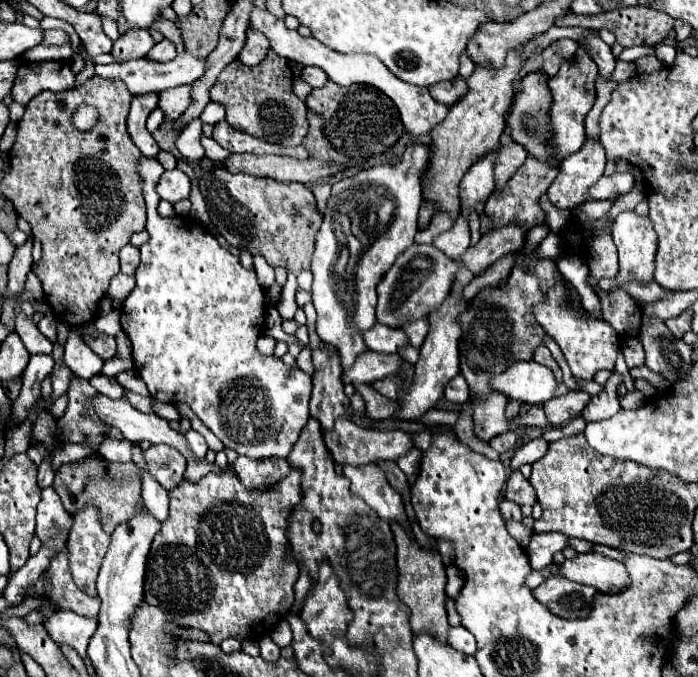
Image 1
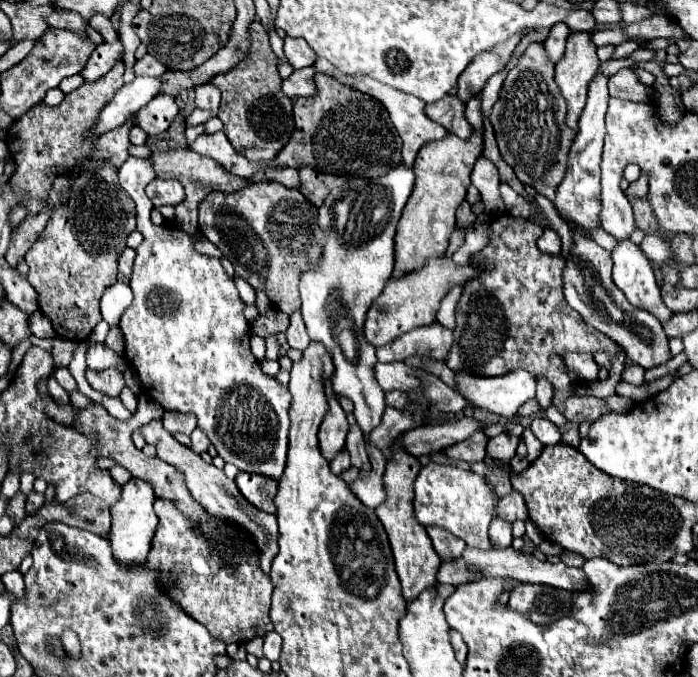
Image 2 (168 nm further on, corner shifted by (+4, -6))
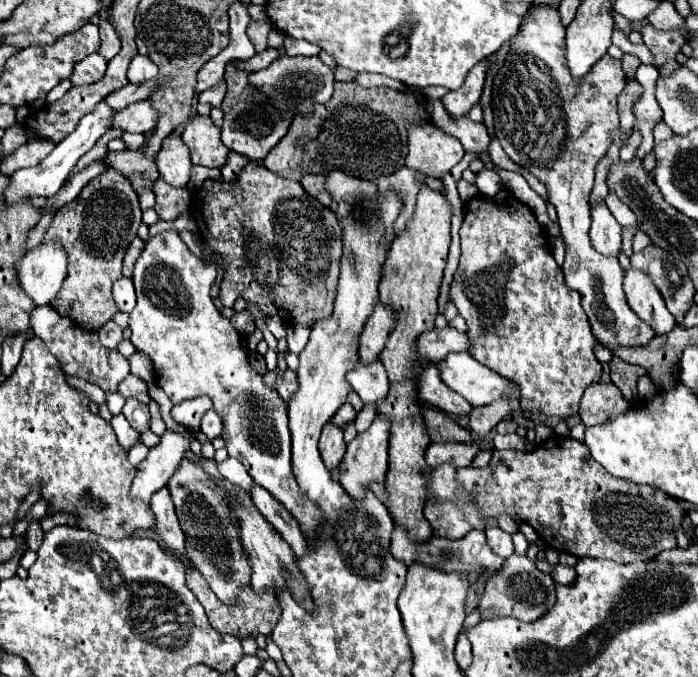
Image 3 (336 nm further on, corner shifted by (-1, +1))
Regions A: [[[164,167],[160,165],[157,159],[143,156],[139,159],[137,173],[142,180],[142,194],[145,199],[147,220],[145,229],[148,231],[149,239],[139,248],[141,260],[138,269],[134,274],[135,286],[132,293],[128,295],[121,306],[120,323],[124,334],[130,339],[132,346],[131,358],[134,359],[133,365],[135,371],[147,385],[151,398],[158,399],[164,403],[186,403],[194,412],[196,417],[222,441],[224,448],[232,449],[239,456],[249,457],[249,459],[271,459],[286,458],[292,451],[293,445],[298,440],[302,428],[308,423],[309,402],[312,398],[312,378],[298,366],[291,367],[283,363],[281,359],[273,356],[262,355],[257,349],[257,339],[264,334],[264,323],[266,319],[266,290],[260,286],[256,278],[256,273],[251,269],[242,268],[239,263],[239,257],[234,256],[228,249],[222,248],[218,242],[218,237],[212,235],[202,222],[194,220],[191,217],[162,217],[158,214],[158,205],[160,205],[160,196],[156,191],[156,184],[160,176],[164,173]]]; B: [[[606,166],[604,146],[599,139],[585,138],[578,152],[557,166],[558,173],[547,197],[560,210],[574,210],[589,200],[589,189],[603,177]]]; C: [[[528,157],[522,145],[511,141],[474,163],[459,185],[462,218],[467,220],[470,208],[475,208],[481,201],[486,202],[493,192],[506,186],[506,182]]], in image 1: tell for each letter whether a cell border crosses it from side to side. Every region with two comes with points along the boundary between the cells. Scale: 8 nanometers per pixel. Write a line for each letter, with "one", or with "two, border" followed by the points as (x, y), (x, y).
A: one
B: one
C: two, border (497, 152), (493, 162), (494, 191)

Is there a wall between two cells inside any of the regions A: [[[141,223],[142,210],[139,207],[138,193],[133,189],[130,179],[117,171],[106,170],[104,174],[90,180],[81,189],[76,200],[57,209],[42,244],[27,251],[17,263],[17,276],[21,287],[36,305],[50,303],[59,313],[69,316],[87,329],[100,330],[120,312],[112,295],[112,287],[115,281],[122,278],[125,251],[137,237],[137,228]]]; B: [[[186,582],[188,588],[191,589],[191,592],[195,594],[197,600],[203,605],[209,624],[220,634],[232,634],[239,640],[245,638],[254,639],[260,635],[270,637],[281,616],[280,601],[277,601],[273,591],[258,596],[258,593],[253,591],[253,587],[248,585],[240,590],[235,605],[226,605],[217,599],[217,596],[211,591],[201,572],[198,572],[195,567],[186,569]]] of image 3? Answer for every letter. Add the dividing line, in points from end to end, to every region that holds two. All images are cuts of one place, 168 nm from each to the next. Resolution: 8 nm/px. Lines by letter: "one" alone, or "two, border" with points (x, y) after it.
A: two, border (43, 241), (57, 241), (67, 255), (66, 276), (56, 296), (50, 303)
B: one

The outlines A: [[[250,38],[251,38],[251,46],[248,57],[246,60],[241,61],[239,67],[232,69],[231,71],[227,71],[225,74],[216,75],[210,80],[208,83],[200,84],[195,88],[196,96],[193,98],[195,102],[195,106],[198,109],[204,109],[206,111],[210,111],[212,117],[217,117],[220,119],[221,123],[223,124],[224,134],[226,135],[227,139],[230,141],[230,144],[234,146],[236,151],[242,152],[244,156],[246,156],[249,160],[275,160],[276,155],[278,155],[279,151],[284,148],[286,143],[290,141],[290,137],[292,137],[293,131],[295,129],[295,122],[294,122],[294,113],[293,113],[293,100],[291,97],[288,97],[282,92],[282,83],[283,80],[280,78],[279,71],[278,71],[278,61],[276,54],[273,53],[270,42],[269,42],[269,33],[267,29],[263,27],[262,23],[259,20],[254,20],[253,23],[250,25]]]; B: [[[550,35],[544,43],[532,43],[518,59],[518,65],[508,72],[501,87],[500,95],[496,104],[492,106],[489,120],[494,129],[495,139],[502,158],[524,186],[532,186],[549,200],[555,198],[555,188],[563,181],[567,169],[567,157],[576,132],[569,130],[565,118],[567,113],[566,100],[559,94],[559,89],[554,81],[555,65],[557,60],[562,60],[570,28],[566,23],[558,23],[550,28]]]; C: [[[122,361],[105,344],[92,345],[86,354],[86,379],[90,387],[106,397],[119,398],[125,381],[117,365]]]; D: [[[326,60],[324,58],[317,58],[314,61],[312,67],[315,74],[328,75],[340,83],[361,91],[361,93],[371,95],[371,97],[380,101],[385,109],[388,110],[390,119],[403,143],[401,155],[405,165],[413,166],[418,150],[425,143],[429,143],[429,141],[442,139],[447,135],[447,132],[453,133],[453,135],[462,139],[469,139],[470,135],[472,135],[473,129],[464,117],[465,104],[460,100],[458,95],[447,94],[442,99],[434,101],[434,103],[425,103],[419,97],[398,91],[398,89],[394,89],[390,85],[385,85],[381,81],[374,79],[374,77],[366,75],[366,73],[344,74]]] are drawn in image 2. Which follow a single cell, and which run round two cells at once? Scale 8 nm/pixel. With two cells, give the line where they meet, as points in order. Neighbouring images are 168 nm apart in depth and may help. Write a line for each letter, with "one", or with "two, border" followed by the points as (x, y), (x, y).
A: two, border (209, 82), (217, 88), (220, 94), (217, 116)
B: two, border (543, 43), (546, 58), (554, 66)
C: two, border (116, 367), (110, 366), (99, 370), (87, 369)
D: two, border (427, 103), (424, 106), (424, 111), (431, 118), (439, 122), (447, 131)

